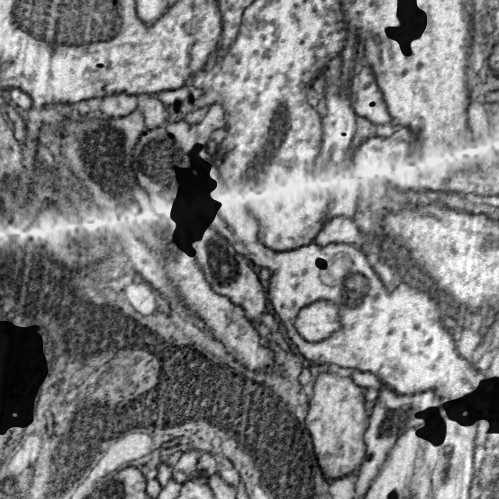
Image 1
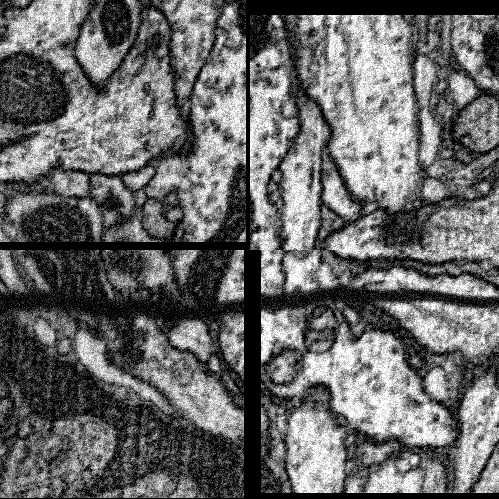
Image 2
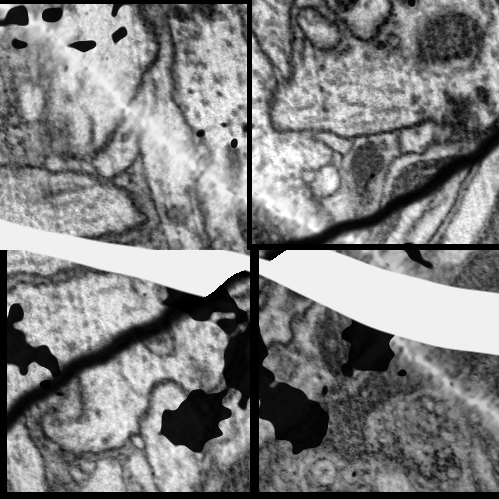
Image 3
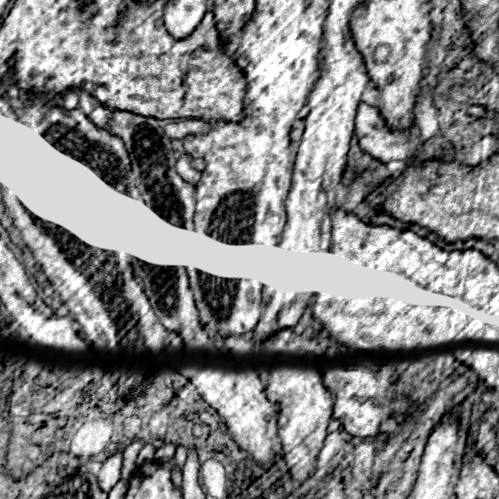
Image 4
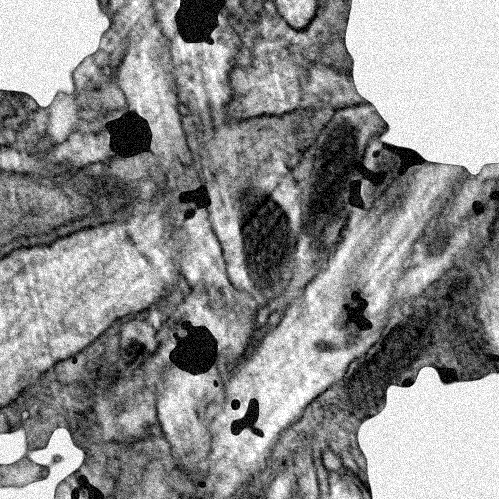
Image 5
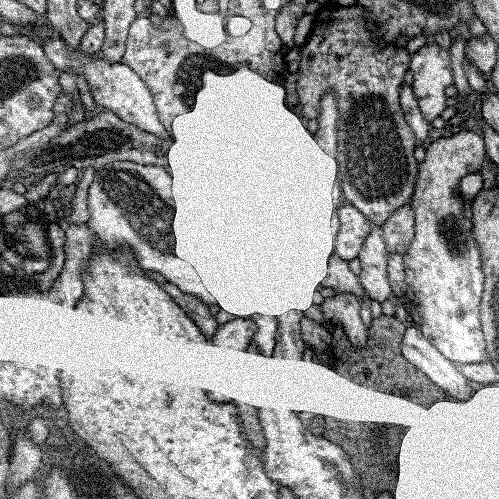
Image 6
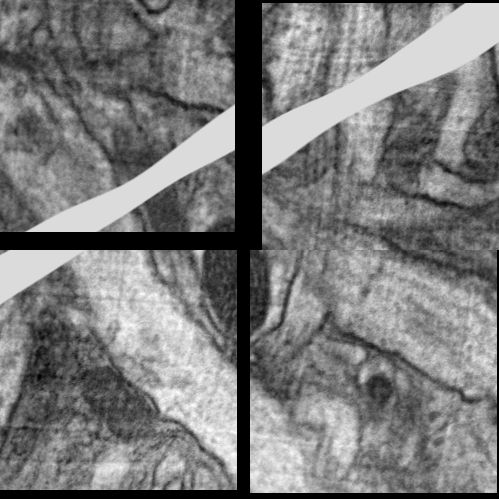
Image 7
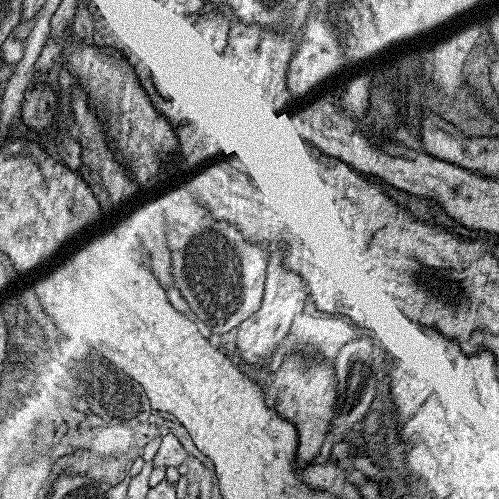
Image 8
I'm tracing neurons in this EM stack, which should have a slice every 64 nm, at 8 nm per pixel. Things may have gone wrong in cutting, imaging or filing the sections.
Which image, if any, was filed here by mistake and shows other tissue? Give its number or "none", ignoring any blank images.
6

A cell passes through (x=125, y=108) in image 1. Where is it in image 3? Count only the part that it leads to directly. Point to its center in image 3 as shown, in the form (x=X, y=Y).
(x=415, y=140)

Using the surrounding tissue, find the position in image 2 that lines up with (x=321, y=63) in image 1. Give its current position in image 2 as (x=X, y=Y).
(x=279, y=154)

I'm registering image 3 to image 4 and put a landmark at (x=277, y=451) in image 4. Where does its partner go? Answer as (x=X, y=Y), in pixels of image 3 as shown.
(x=198, y=474)

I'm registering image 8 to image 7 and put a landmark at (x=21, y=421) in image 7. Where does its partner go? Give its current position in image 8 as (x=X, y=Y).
(x=3, y=409)

